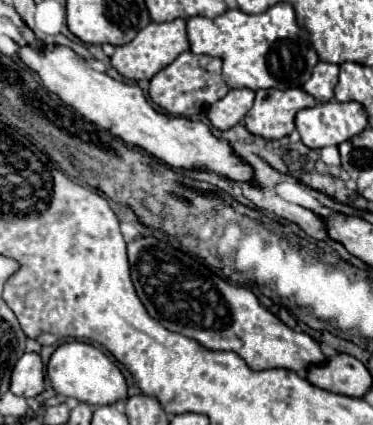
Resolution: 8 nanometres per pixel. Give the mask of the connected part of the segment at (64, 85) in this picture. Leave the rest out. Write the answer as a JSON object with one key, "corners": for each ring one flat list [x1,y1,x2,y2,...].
{"corners":[[25,44,19,46,17,54,33,72,39,74,49,92,57,94,65,104,69,104,93,124,109,130,113,136,123,138,127,144,135,144,151,152,155,158,167,162,173,168,197,168,201,164,207,164,209,170,223,174,229,180,251,180,251,166,241,162,231,152,229,144,215,138,203,122,193,122,181,116,165,116,153,110,137,84,117,82,105,72,93,70,71,48,61,44,43,44,41,48,35,48,31,44]]}

